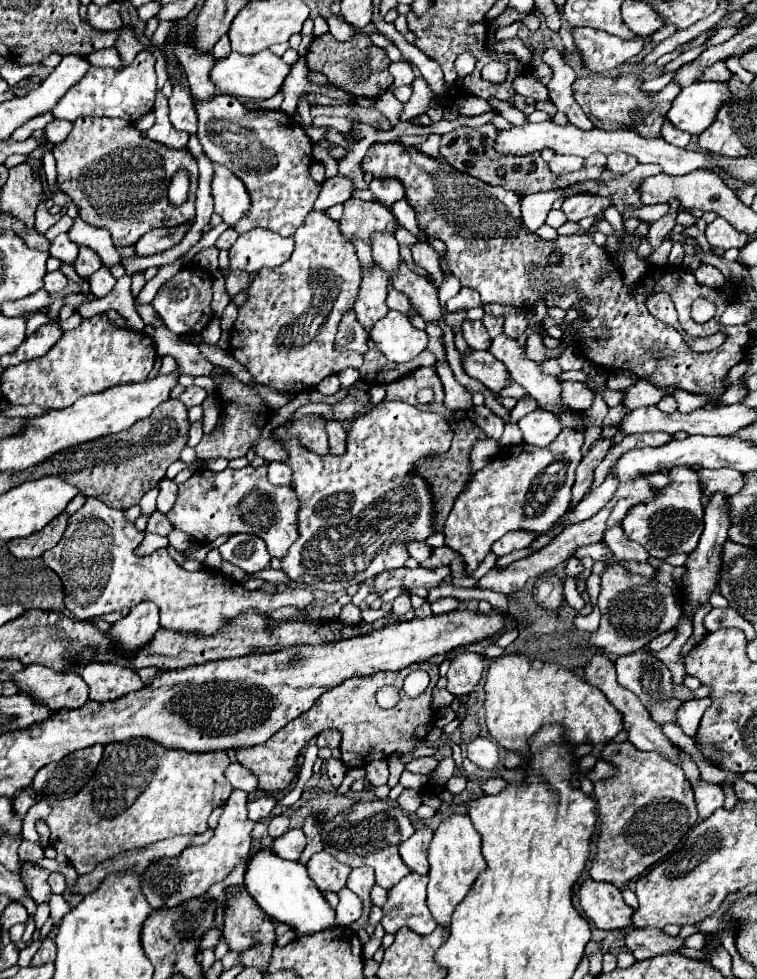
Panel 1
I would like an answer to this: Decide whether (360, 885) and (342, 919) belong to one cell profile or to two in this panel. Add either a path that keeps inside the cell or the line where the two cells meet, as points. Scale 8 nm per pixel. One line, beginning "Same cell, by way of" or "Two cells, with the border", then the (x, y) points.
Two cells, with the border (346, 886), (349, 889), (351, 889), (351, 891), (353, 891), (355, 895), (358, 895), (362, 899), (362, 915), (356, 921)

